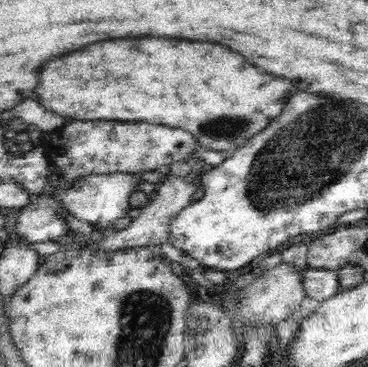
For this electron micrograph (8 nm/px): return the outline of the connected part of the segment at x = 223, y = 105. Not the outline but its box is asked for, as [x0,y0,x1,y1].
[37,38,297,151]

